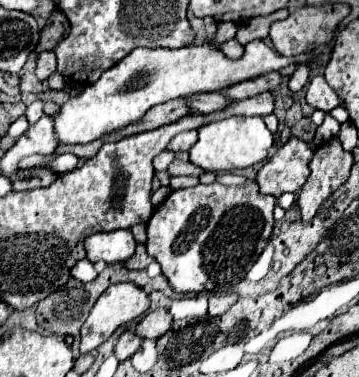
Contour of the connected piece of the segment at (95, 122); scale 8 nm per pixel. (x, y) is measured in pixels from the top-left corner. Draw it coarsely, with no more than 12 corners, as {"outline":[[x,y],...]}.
{"outline":[[258,39],[138,47],[54,117],[58,145],[96,141],[154,105],[316,59]]}

